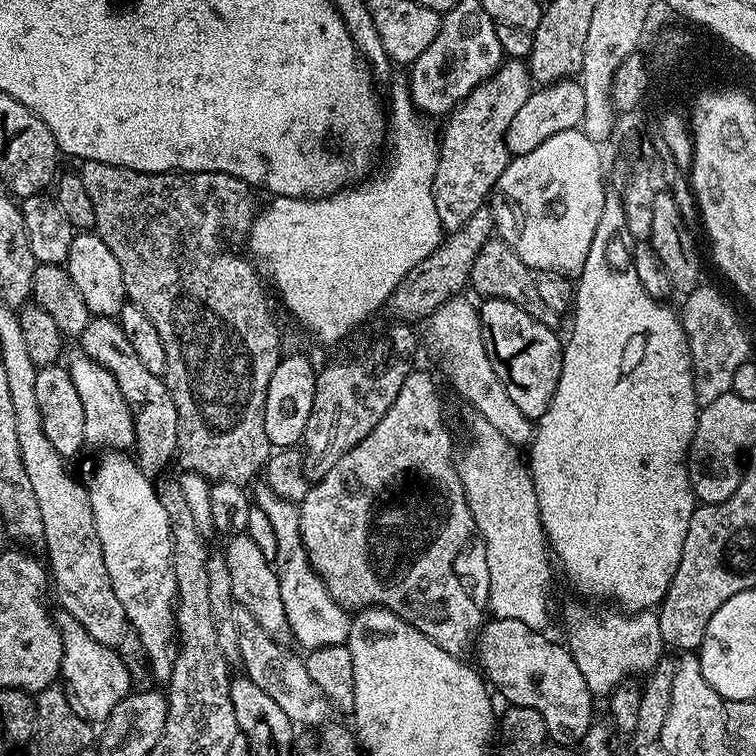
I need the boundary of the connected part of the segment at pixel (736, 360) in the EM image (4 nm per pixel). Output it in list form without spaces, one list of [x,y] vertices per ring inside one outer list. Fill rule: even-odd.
[[[707,282],[687,293],[683,300],[684,339],[687,340],[692,355],[696,403],[703,406],[730,392],[734,382],[734,370],[749,363],[748,332],[740,325],[740,320],[736,317],[735,310],[728,305],[727,298],[718,289],[711,288]]]

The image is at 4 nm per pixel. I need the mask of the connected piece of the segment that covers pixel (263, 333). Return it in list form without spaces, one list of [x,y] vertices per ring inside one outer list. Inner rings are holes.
[[[83,161],[79,165],[78,175],[90,194],[90,203],[94,205],[94,222],[96,235],[110,246],[110,254],[118,258],[118,266],[122,266],[122,282],[124,295],[131,303],[136,304],[154,322],[154,330],[158,330],[158,338],[162,338],[162,350],[166,350],[166,370],[164,384],[170,390],[170,398],[174,398],[174,406],[178,410],[178,460],[190,472],[202,475],[209,482],[238,482],[247,485],[248,480],[263,473],[264,466],[270,455],[270,445],[266,438],[266,418],[264,417],[264,403],[266,402],[266,386],[270,386],[270,374],[278,366],[282,358],[280,352],[280,328],[268,309],[268,300],[264,297],[265,285],[258,275],[251,259],[239,256],[236,252],[224,252],[224,231],[227,228],[247,229],[251,225],[254,215],[252,208],[253,189],[245,182],[234,178],[230,174],[221,172],[139,172],[122,166],[114,166],[106,162]]]

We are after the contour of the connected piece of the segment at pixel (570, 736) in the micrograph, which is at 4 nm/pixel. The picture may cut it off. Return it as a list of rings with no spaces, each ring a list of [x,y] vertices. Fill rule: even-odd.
[[[514,618],[489,619],[474,645],[475,655],[480,655],[478,668],[487,683],[508,699],[509,705],[538,710],[550,730],[550,738],[575,749],[583,745],[594,723],[594,697],[567,647],[547,640],[544,635],[541,629],[514,622]]]

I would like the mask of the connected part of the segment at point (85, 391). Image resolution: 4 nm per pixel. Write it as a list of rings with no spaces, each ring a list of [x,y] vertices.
[[[83,354],[69,355],[66,360],[66,367],[70,378],[74,380],[74,387],[78,390],[78,398],[82,398],[82,411],[86,414],[86,434],[85,441],[89,445],[97,444],[98,447],[104,448],[100,450],[128,450],[136,443],[136,435],[134,434],[134,422],[132,415],[128,409],[126,398],[122,398],[122,390],[118,390],[118,382],[110,370],[102,367],[97,360],[91,360],[89,356]]]

